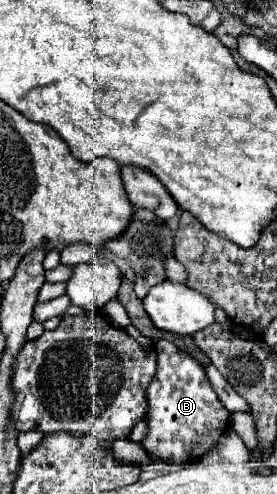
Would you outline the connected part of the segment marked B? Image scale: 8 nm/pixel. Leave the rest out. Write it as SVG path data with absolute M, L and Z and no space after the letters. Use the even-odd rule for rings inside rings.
M158 340L154 350L156 372L146 390L148 412L144 420L148 422L148 432L142 440L142 448L154 460L186 466L198 462L218 444L218 438L228 428L230 412L218 400L216 392L206 380L204 368L194 358L168 340Z

